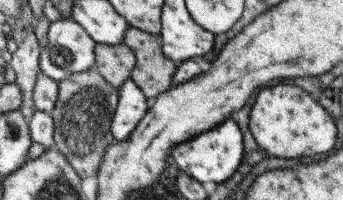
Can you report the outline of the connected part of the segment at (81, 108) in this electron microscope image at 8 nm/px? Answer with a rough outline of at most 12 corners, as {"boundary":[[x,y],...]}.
{"boundary":[[95,67],[58,86],[53,148],[83,180],[115,138],[118,88]]}

